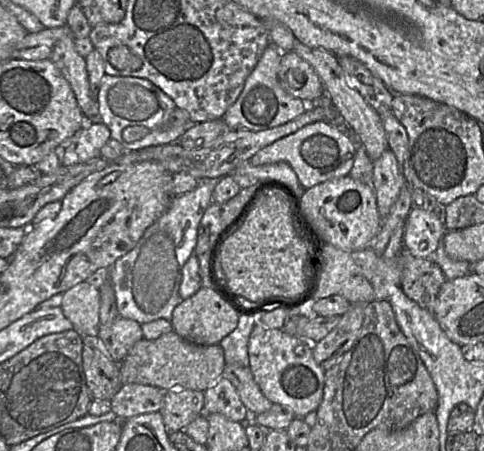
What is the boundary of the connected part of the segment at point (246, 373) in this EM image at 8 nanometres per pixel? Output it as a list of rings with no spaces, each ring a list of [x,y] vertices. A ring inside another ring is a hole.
[[[226,365],[223,376],[235,387],[251,415],[264,413],[272,407],[273,403],[264,396],[249,367]]]

